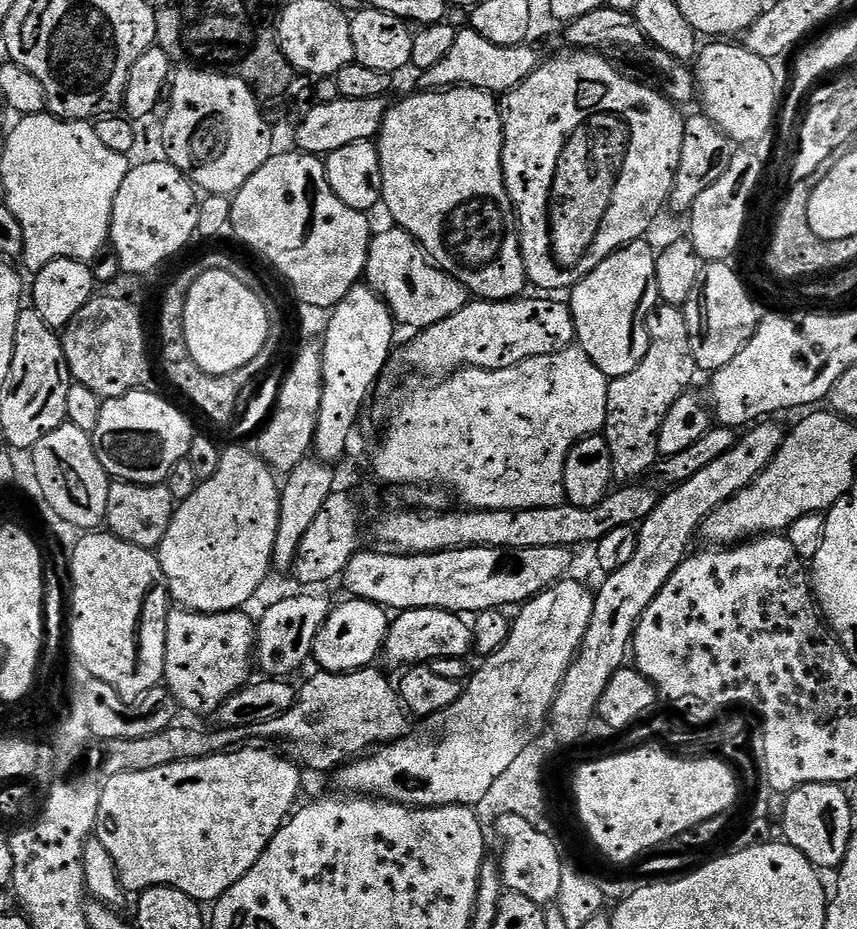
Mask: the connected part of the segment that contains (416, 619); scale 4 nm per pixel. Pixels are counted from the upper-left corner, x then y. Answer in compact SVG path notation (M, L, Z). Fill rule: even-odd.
M415 608L399 613L391 621L383 655L388 656L392 664L424 666L435 660L467 657L467 652L471 653L473 648L472 629L463 615L433 608Z

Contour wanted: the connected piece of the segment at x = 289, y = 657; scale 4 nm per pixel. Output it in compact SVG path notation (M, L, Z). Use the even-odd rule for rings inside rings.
M288 596L277 604L272 604L258 620L256 629L255 663L265 677L288 678L304 663L309 663L314 638L318 630L326 622L330 611L330 603L324 596Z

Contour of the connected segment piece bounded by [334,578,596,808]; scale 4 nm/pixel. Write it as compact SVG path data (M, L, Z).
M565 578L546 589L544 592L533 596L531 600L527 601L519 609L520 612L514 616L512 620L512 632L506 638L506 642L492 655L483 657L480 669L476 668L471 673L470 679L467 681L466 687L461 691L459 698L455 700L450 706L446 706L446 710L442 710L433 716L425 716L419 721L420 724L411 729L408 735L403 736L400 740L395 740L393 744L385 744L377 747L371 754L365 754L341 767L335 773L334 779L336 784L348 794L363 794L368 798L379 798L382 800L389 800L391 804L405 804L408 808L445 808L451 804L458 804L461 806L475 806L482 798L489 793L490 786L501 777L510 765L512 765L514 758L521 754L522 750L526 749L537 733L541 733L546 728L546 721L549 719L552 703L557 694L560 693L562 682L566 678L566 670L570 670L570 666L574 662L574 658L578 654L578 650L582 646L582 642L586 638L586 630L590 626L590 614L594 614L594 602L596 601L593 589L587 588L584 584L579 584L573 578Z

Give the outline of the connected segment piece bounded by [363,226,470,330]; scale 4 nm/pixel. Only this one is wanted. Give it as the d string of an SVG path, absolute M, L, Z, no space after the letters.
M388 226L385 232L377 231L370 242L363 279L386 302L397 325L411 330L434 326L450 314L458 314L462 306L470 303L470 293L450 274L429 262L428 254L420 243L403 228Z

